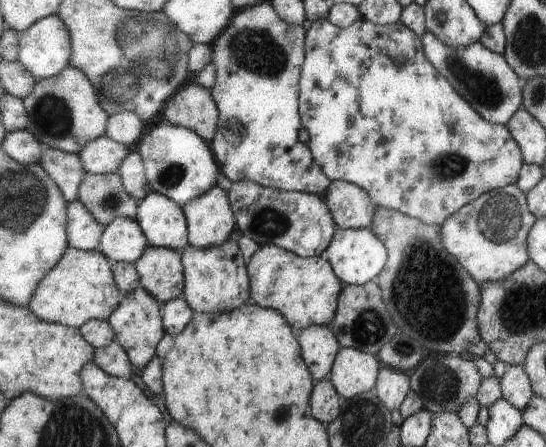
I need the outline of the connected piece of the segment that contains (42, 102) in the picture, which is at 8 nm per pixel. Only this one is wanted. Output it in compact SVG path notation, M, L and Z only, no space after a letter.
M67 66L53 78L38 80L30 96L22 100L29 114L26 130L49 148L79 155L91 140L106 135L110 116L98 102L97 89L77 68Z

